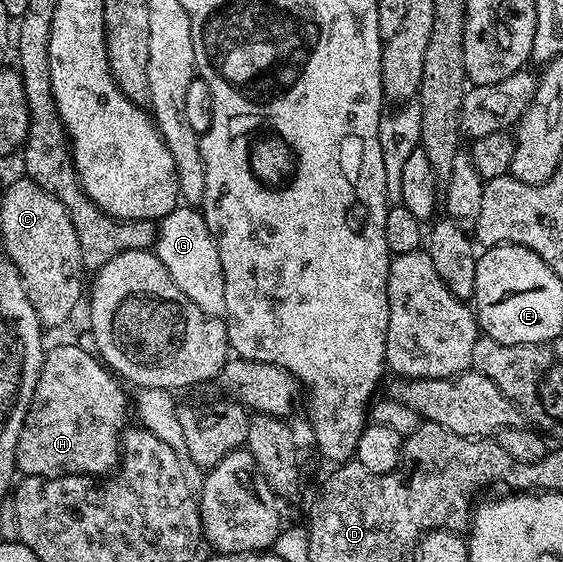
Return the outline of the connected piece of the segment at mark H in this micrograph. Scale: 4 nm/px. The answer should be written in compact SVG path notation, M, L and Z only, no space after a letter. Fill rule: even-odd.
M64 342L47 351L38 388L48 397L38 392L32 397L16 445L16 468L21 475L30 478L61 478L67 474L104 476L117 469L122 457L122 435L126 429L124 421L128 414L130 418L130 402L124 399L125 387L121 379L91 349L88 350L72 342Z

